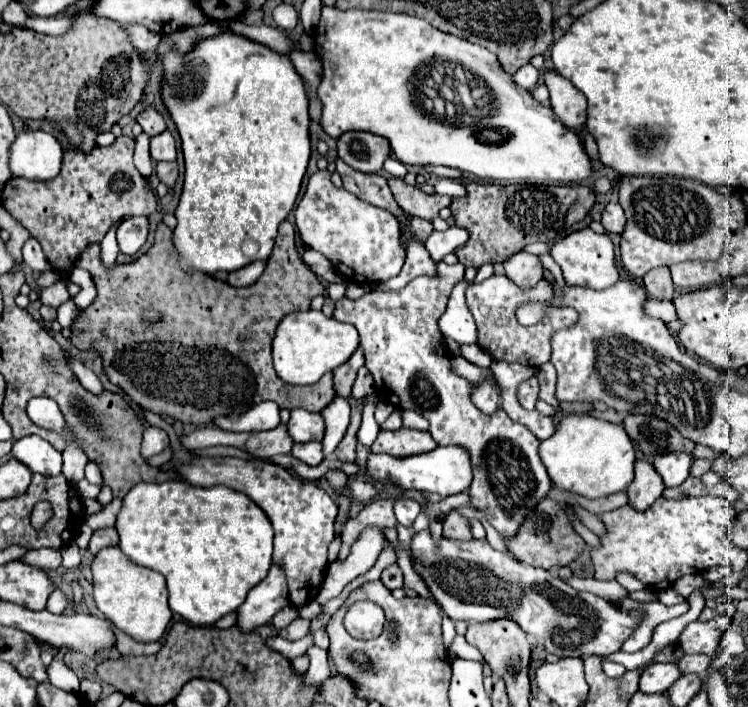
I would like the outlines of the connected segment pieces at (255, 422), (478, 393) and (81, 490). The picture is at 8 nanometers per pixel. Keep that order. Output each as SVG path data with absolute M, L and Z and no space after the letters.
M262 402L238 416L218 418L216 426L228 432L252 432L252 430L272 430L280 424L278 406L274 402Z
M494 380L472 382L472 402L484 414L494 414L500 408L500 390L494 384Z
M82 480L82 482L76 484L76 494L78 494L80 498L96 498L98 492L100 492L100 488L102 488L102 486L94 486L94 484L90 484L88 480Z

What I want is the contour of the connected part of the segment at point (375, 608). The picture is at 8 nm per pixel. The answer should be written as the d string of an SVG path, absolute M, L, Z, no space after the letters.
M354 602L344 618L344 626L350 636L360 640L378 638L386 622L384 611L374 602Z

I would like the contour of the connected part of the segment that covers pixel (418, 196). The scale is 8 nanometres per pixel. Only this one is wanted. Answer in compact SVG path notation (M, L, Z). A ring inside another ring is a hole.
M388 178L388 186L402 210L406 210L410 216L420 216L426 220L434 220L438 216L438 210L450 206L452 200L440 194L426 194L420 188L406 184L402 178Z

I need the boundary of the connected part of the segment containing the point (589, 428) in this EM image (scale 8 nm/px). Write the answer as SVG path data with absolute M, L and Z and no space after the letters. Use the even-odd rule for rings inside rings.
M566 416L556 428L554 436L540 442L538 452L556 488L590 500L624 492L634 480L636 458L626 430L618 424L598 420L594 416Z

